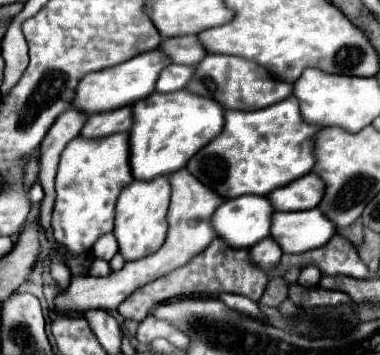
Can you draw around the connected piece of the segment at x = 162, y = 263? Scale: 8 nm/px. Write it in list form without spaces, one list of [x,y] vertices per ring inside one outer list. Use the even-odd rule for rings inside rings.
[[[179,169],[169,175],[171,183],[171,205],[167,213],[167,239],[159,251],[155,251],[149,257],[143,257],[139,261],[129,261],[121,271],[115,271],[107,277],[91,277],[91,275],[73,275],[71,285],[67,291],[59,293],[55,299],[55,305],[59,311],[87,311],[87,309],[117,309],[123,299],[127,299],[135,289],[143,287],[145,283],[151,283],[153,279],[165,275],[167,271],[173,271],[175,267],[181,267],[191,259],[191,255],[197,255],[215,239],[215,233],[211,231],[209,217],[215,207],[219,207],[219,195],[211,191],[209,187],[203,187],[187,169]]]

